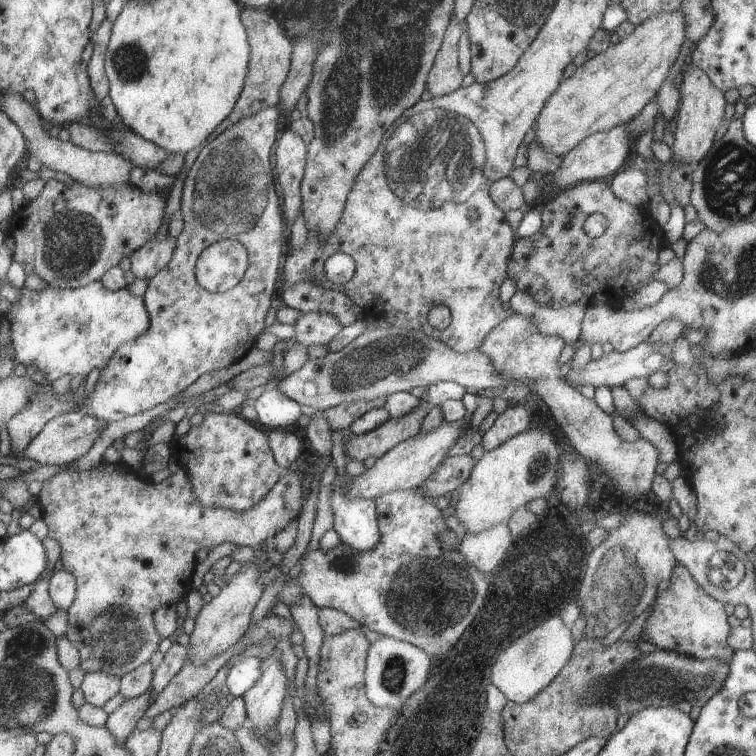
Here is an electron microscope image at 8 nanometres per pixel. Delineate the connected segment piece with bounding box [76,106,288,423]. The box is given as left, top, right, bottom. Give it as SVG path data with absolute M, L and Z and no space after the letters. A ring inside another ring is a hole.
M276 106L241 118L202 148L184 181L179 212L184 227L175 252L167 266L148 281L143 295L151 326L138 339L129 340L118 348L107 366L100 369L94 390L78 403L76 411L103 419L106 423L140 414L180 395L202 374L238 362L254 346L260 332L264 330L268 309L273 306L272 296L278 288L278 270L282 270L282 264L287 260L282 240L288 224L283 210L280 210L274 178L270 174L270 150L276 144L280 124L278 114L280 110ZM221 240L239 241L246 246L250 264L243 279L230 291L211 293L199 284L195 267L203 251Z

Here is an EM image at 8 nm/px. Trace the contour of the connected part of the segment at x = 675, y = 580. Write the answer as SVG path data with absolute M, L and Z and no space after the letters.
M675 564L669 579L670 586L658 594L652 613L643 624L641 634L645 641L654 644L658 649L730 663L736 651L727 643L731 627L728 614L724 611L724 603L707 595L683 564Z

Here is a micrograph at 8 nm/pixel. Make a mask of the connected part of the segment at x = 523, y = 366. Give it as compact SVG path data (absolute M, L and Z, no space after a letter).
M515 312L508 317L508 320L503 320L498 327L495 327L488 334L478 351L488 355L499 372L503 373L503 376L510 381L515 381L515 385L529 386L532 394L540 398L543 410L550 415L550 418L562 430L567 442L575 448L578 455L582 455L588 462L594 462L600 468L600 472L604 472L608 476L608 480L614 484L618 494L626 494L630 498L650 495L654 477L657 475L655 470L659 463L658 450L649 440L642 437L633 442L624 441L613 429L612 414L602 411L596 405L594 399L584 397L580 391L563 380L564 374L560 371L560 356L562 356L565 346L566 342L562 338L542 334L536 328L531 316Z

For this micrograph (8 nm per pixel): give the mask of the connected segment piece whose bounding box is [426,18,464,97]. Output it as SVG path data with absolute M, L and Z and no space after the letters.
M453 18L448 24L442 46L428 73L426 90L434 97L450 94L462 86L464 76L458 67L458 40L463 32L460 21Z

